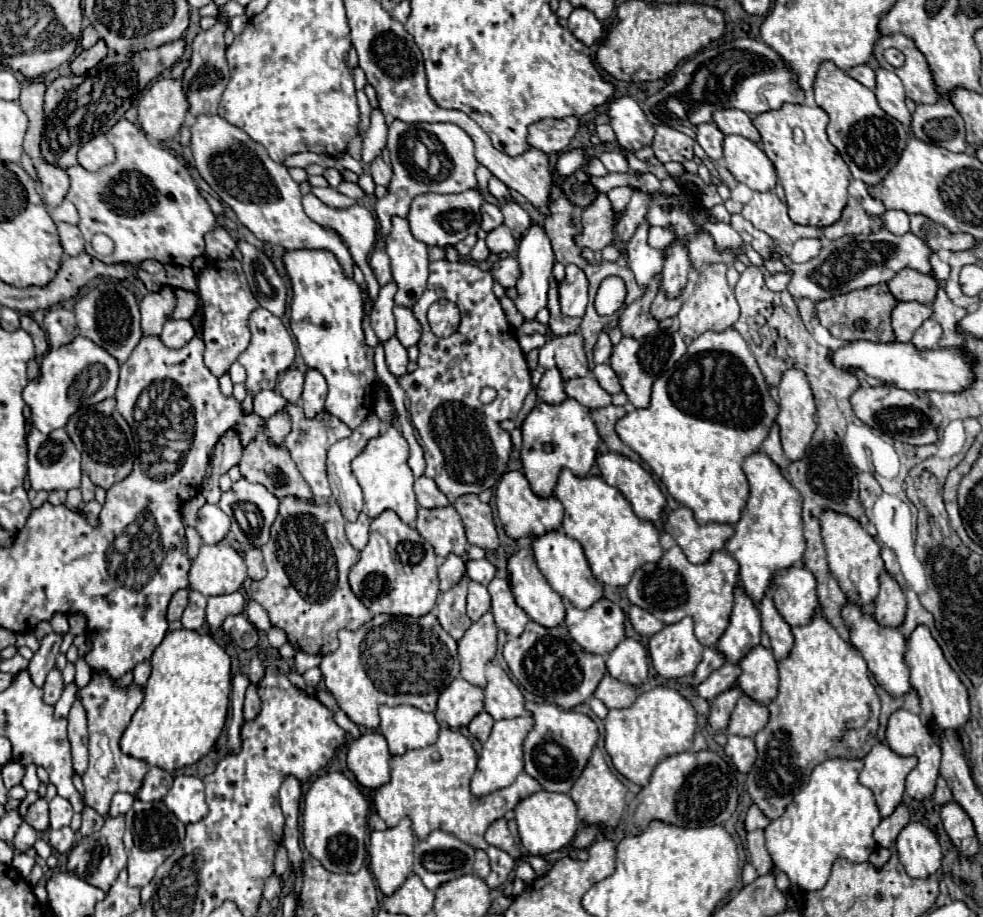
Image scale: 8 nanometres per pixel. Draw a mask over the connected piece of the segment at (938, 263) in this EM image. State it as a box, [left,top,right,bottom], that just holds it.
[931,254,949,282]

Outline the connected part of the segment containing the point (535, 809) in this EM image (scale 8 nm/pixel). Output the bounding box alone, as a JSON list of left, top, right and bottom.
[515,790,579,856]

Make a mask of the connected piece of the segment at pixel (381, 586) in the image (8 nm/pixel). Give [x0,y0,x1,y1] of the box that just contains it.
[349,510,439,616]

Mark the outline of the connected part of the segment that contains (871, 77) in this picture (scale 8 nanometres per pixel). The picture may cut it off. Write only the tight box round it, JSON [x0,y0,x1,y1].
[847,64,875,90]

